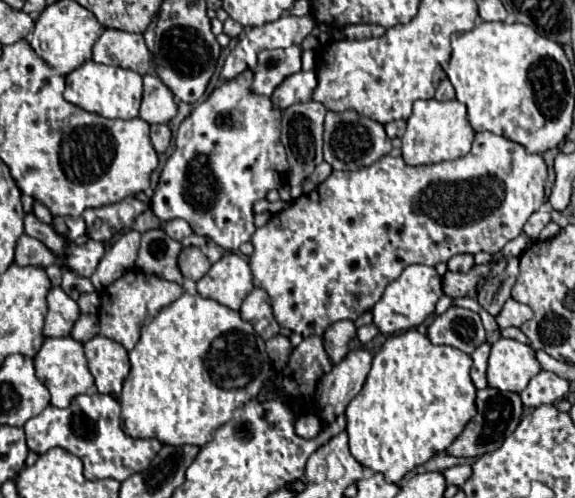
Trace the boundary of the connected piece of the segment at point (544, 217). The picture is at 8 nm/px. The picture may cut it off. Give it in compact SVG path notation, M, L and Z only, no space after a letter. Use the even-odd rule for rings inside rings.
M540 209L540 211L536 211L536 213L526 221L526 225L524 225L524 233L526 233L532 241L538 241L540 231L542 231L548 223L550 223L550 211Z

